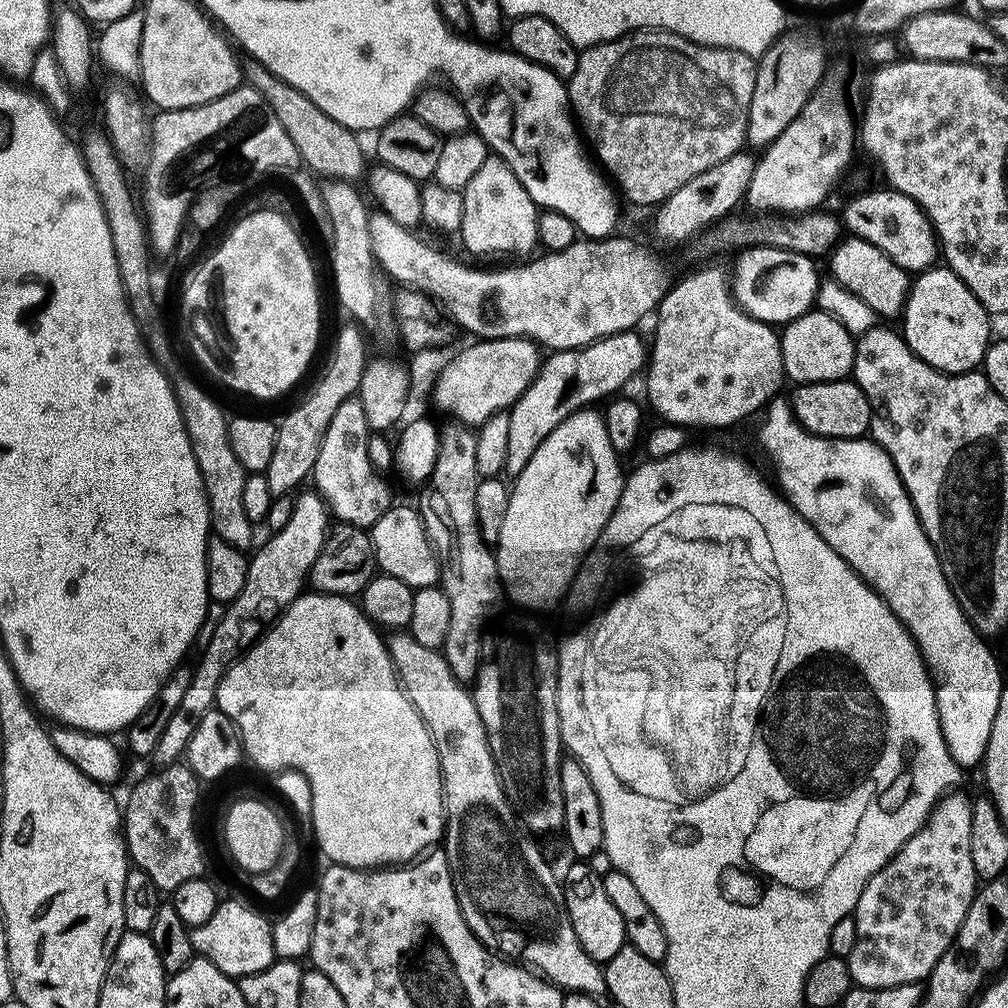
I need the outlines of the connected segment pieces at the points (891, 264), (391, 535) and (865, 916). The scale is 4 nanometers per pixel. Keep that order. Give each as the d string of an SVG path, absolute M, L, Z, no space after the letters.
M848 238L836 245L831 260L831 279L861 299L870 310L876 312L877 317L884 319L885 316L888 322L896 322L903 317L908 296L912 292L913 277L886 254L882 254L878 246L870 246L870 242L865 240Z
M394 506L370 531L374 542L376 566L383 575L396 578L415 590L434 588L440 584L441 566L434 546L426 534L424 519L415 507Z
M949 794L937 804L931 816L928 817L927 824L918 834L914 834L914 838L910 838L910 842L906 842L906 846L898 853L893 860L885 868L883 868L874 878L870 878L870 882L866 886L866 890L862 894L862 898L858 902L854 913L854 921L856 920L856 945L852 948L852 957L847 957L847 964L852 972L852 983L857 988L897 988L898 986L906 986L907 984L920 984L927 981L932 971L938 966L938 962L942 962L942 958L946 954L946 950L950 950L952 943L956 941L956 935L962 930L962 922L966 922L966 914L970 914L970 906L974 902L978 891L978 881L976 871L974 870L974 858L970 855L970 837L974 835L974 822L972 821L973 801L967 800L964 796L956 796L960 794Z

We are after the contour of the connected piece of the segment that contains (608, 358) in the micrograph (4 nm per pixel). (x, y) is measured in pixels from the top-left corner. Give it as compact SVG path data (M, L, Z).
M623 332L592 344L589 348L575 348L569 352L557 350L545 359L540 372L534 378L530 390L507 413L508 449L504 456L508 461L504 468L512 478L520 476L530 458L538 454L538 446L562 426L575 412L583 412L596 406L599 400L615 397L632 380L632 332Z

